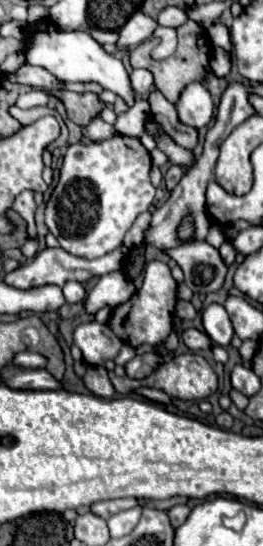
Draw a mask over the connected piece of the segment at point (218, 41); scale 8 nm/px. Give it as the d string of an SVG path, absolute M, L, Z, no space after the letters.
M213 22L213 24L207 28L207 32L209 32L209 40L211 40L213 46L219 46L219 48L231 52L233 46L231 46L231 38L229 38L227 26L223 26L221 22Z

